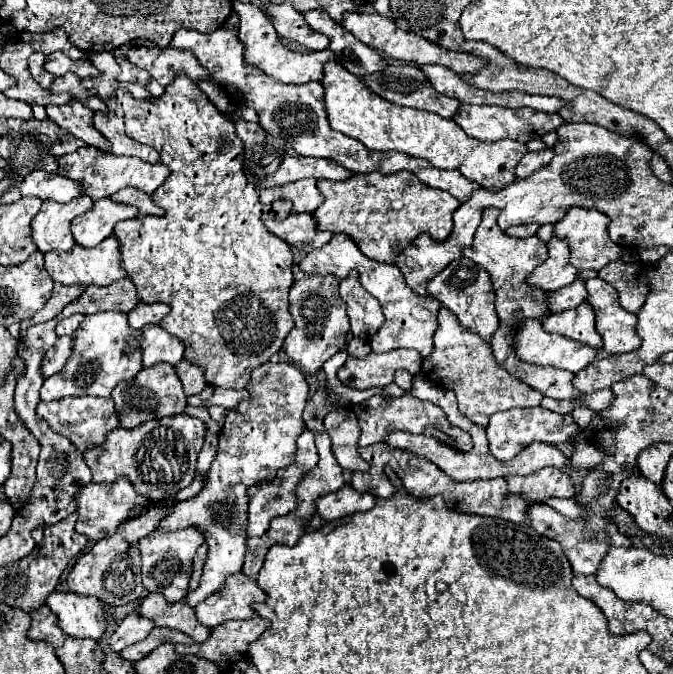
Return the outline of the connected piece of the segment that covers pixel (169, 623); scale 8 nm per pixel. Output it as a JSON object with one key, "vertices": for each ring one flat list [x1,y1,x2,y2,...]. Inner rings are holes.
{"vertices":[[153,592,147,598,143,598,137,612,141,616,153,620,157,626,181,630,183,634,191,636,195,642,205,642,207,636,211,634,211,628,199,624,199,620,195,618,195,610,187,604,185,598,169,604,163,600,163,596]]}

